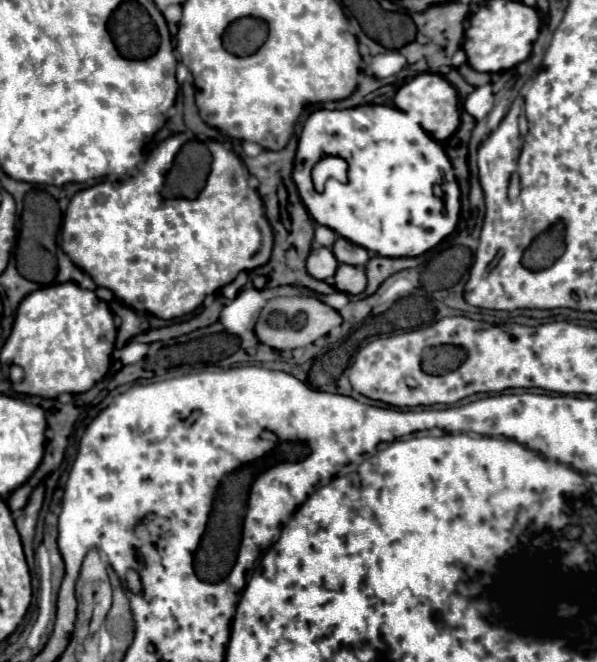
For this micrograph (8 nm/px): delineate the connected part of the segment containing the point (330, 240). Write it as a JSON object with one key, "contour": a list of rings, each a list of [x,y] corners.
{"contour":[[[316,224],[316,234],[314,234],[314,240],[316,240],[320,246],[330,248],[330,246],[336,242],[336,238],[338,238],[338,234],[336,234],[332,228]]]}

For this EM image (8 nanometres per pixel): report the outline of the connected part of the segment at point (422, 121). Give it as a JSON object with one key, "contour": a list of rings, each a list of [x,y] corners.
{"contour":[[[424,72],[414,78],[410,78],[394,96],[396,108],[404,110],[408,116],[412,116],[428,134],[432,134],[436,140],[448,140],[458,124],[460,124],[460,112],[458,112],[458,92],[456,88],[440,74]]]}

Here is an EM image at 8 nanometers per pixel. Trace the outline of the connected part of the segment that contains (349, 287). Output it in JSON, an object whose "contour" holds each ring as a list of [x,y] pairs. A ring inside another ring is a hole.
{"contour":[[[340,264],[336,270],[336,290],[346,292],[346,294],[362,294],[366,290],[366,274],[362,266],[348,266],[348,264]]]}

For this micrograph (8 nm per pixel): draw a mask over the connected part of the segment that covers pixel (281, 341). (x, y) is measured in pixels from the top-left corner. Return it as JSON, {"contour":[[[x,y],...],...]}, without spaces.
{"contour":[[[282,296],[272,298],[260,312],[256,322],[256,336],[262,344],[274,350],[294,350],[300,346],[308,346],[320,336],[326,336],[332,328],[342,324],[342,316],[314,296]]]}

